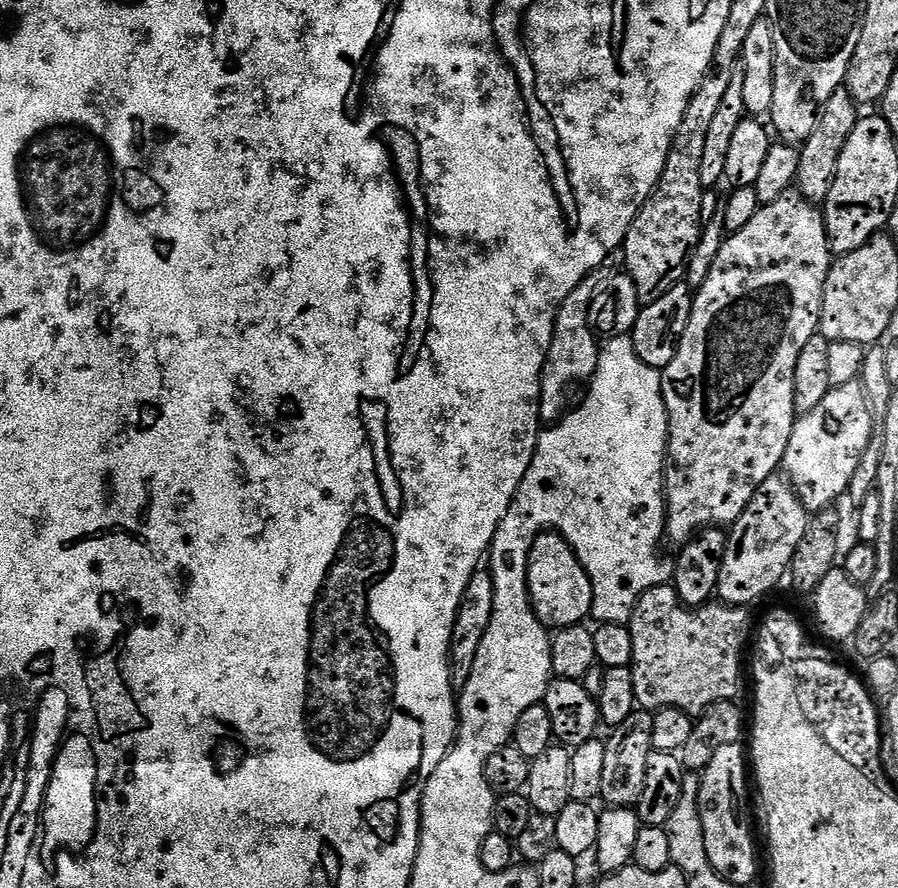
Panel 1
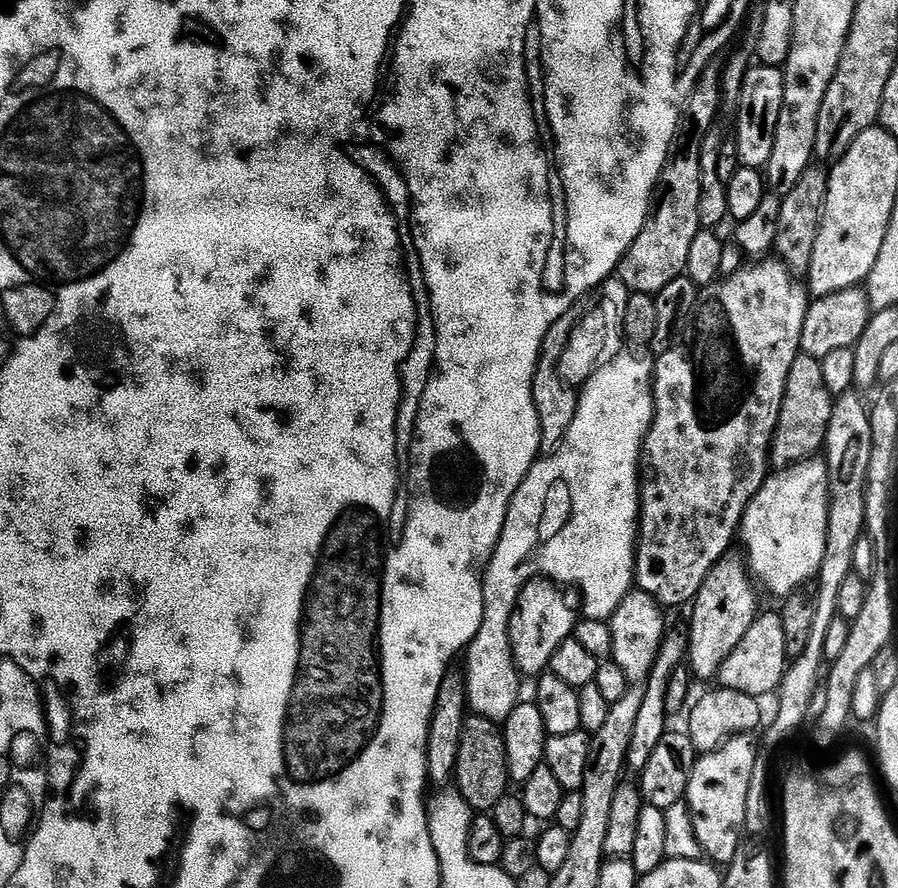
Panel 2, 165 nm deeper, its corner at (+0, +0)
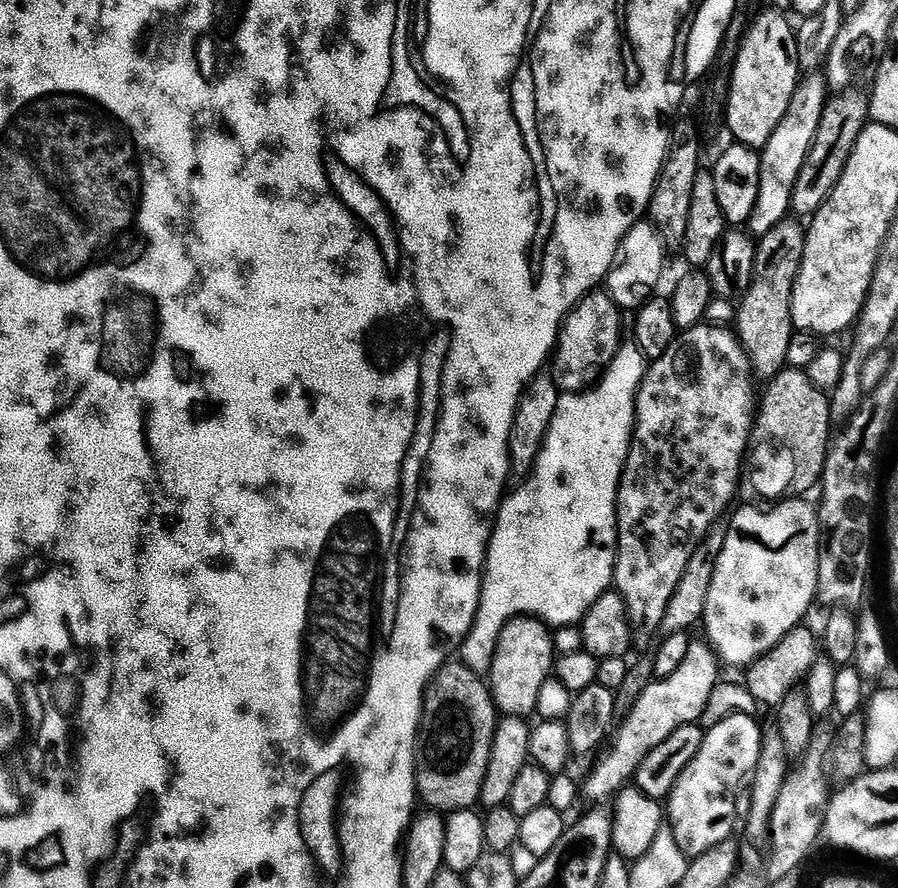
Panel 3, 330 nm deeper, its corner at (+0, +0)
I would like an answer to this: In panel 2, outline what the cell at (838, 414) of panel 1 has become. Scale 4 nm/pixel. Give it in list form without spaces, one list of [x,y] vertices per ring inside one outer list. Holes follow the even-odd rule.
[[[813,458],[811,460],[804,460],[801,464],[792,464],[789,468],[781,468],[773,471],[771,475],[764,481],[764,485],[758,490],[758,494],[754,494],[754,498],[749,502],[748,509],[744,511],[744,519],[740,521],[738,529],[739,539],[744,539],[744,548],[748,551],[746,555],[746,567],[753,577],[762,585],[768,592],[773,592],[774,595],[780,596],[779,598],[787,598],[800,588],[808,579],[810,581],[813,578],[820,575],[820,567],[823,564],[823,556],[826,554],[826,542],[827,542],[827,530],[828,530],[828,465],[823,459]]]

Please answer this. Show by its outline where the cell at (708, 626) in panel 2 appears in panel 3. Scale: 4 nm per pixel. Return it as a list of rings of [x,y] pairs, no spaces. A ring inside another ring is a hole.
[[[693,639],[686,650],[686,658],[682,658],[682,666],[678,666],[670,678],[649,683],[640,695],[640,703],[627,715],[629,717],[620,732],[620,740],[611,741],[612,753],[605,760],[598,761],[596,769],[589,774],[588,785],[582,788],[583,795],[585,792],[596,799],[593,801],[606,802],[604,800],[611,795],[612,798],[629,781],[630,773],[635,774],[656,747],[666,742],[680,727],[696,724],[706,710],[706,702],[710,702],[710,694],[714,694],[717,684],[721,683],[720,668],[722,661],[715,648],[703,639]]]

